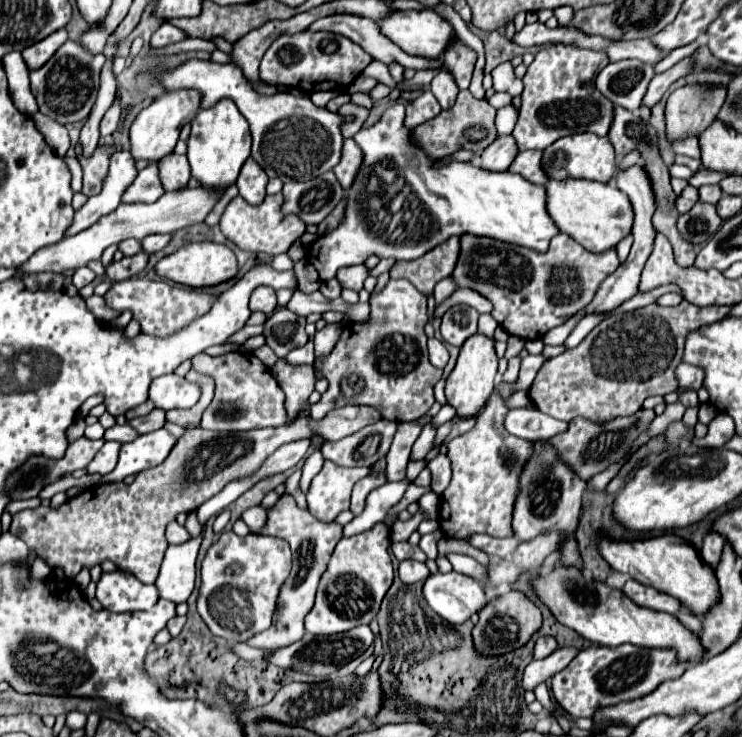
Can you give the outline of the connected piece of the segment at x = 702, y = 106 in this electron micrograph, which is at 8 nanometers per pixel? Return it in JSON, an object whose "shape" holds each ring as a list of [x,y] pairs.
{"shape":[[[685,85],[673,91],[665,107],[667,141],[673,145],[689,135],[699,137],[699,133],[717,119],[717,113],[725,103],[725,95],[725,87],[705,93],[699,85]]]}

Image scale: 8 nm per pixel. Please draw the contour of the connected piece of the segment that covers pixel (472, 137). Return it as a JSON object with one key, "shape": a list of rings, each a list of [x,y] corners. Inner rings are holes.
{"shape":[[[461,91],[457,97],[457,103],[451,109],[441,111],[437,117],[433,117],[413,129],[413,143],[433,159],[451,155],[457,149],[483,151],[487,145],[491,145],[493,139],[497,139],[495,111],[497,109],[493,109],[485,99],[475,99],[471,95],[471,91]]]}

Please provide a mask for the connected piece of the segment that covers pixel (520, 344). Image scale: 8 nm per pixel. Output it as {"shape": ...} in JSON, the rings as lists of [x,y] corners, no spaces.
{"shape":[[[511,335],[509,341],[507,341],[507,353],[505,353],[504,357],[507,357],[507,360],[509,360],[511,357],[519,355],[523,349],[525,349],[525,341],[521,337],[513,337]]]}

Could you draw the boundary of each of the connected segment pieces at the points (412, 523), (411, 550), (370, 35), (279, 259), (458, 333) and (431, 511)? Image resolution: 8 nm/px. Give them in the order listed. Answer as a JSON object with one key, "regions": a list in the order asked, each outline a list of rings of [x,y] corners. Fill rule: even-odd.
{"regions":[[[[421,509],[407,521],[397,521],[391,527],[391,539],[393,541],[407,541],[409,535],[415,531],[419,524],[424,520],[424,513]]],[[[393,543],[393,545],[391,545],[391,551],[393,551],[393,555],[395,555],[399,561],[403,561],[403,559],[425,561],[425,559],[427,559],[427,555],[425,555],[419,547],[413,547],[413,545],[409,545],[409,543]]],[[[329,15],[329,17],[317,19],[313,25],[309,25],[309,29],[343,35],[343,37],[351,39],[353,43],[361,45],[373,59],[379,59],[383,63],[399,61],[403,67],[415,69],[415,71],[427,69],[427,67],[441,67],[441,61],[413,57],[413,55],[407,55],[405,51],[397,49],[397,45],[393,45],[389,39],[381,37],[381,29],[377,29],[377,23],[371,19],[365,19],[365,17]]],[[[281,253],[277,255],[273,261],[271,261],[271,267],[277,269],[277,271],[291,271],[293,269],[293,259],[287,255],[287,253]]],[[[453,305],[445,311],[441,321],[441,335],[447,343],[461,347],[467,337],[477,333],[477,309],[469,305]]],[[[425,493],[419,499],[419,507],[427,513],[427,519],[437,519],[437,509],[439,509],[439,497],[435,493]]]]}

